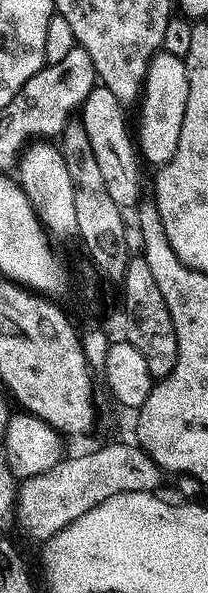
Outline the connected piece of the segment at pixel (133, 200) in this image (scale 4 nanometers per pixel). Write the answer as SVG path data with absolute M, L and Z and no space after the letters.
M97 85L87 97L82 108L82 122L89 134L90 143L93 145L95 160L98 161L99 171L106 181L106 190L110 193L111 200L123 209L129 207L139 208L140 203L140 167L142 163L138 156L138 147L134 142L134 135L128 132L128 119L124 116L125 104L110 93L110 89Z

